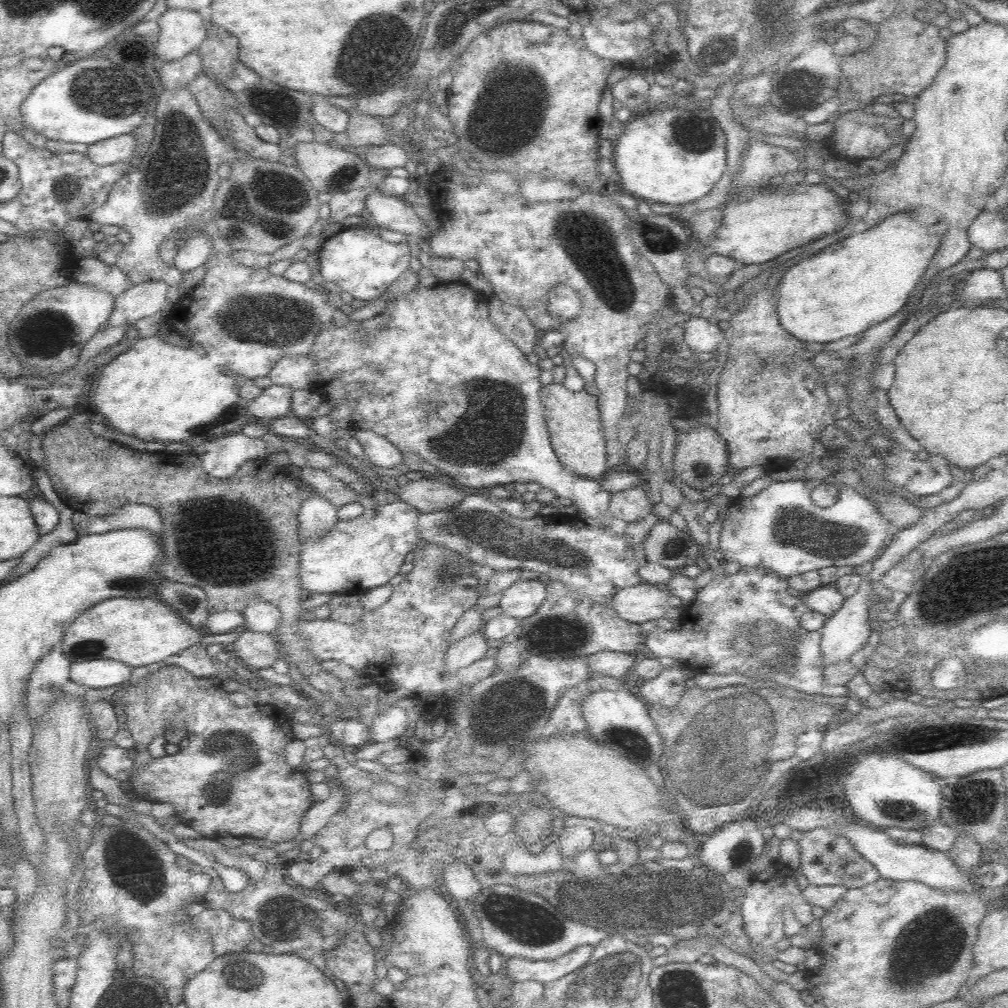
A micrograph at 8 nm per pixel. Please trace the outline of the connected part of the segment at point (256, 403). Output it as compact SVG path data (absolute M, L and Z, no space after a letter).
M272 385L246 404L248 414L254 414L254 419L269 421L284 416L289 412L291 396L294 388L290 386Z

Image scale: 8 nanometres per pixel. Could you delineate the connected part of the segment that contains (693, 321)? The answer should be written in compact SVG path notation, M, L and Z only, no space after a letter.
M690 317L681 325L684 329L684 342L691 348L691 352L698 356L718 353L720 343L725 340L725 332L720 329L718 320Z

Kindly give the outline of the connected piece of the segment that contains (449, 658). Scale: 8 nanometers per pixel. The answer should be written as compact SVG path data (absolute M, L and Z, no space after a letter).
M476 630L456 642L450 642L445 654L446 670L449 674L468 665L481 663L489 648L486 635L482 630Z

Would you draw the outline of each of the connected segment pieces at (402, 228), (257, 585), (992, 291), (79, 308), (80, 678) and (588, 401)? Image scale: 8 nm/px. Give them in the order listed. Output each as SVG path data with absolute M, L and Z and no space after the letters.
M378 188L366 196L365 216L376 220L382 228L406 235L416 234L422 228L422 220L407 202L384 194Z
M75 414L68 417L63 422L55 424L50 430L46 430L41 436L41 444L45 454L46 467L45 470L49 478L51 479L52 486L56 494L61 498L62 502L68 505L70 508L76 508L89 514L90 516L97 517L111 517L118 509L126 506L126 504L143 504L148 505L158 510L158 514L162 516L162 522L164 522L164 532L162 532L162 538L158 540L160 542L162 555L159 560L153 565L155 572L160 572L164 578L168 580L174 580L174 582L182 582L182 584L190 584L202 588L207 596L207 607L209 613L224 612L228 610L230 612L243 612L248 608L248 604L252 602L252 599L264 599L265 602L274 605L279 609L282 616L282 626L278 630L277 638L284 638L284 646L281 646L283 655L289 657L293 667L293 671L302 672L302 674L296 674L297 678L308 682L317 691L320 691L326 698L334 701L349 700L348 692L344 692L343 688L346 686L336 675L327 671L320 661L313 657L308 645L302 636L302 621L306 616L304 612L303 604L301 603L304 596L302 596L302 585L300 585L300 554L302 554L302 536L300 534L299 522L297 519L299 508L301 504L308 498L316 494L316 491L299 476L293 476L288 474L287 467L276 467L268 461L267 457L258 458L256 460L250 460L244 462L242 466L236 471L234 476L226 479L214 478L203 471L201 467L201 458L196 454L170 454L170 452L140 452L130 447L117 443L114 440L104 439L104 437L96 436L90 432L90 418L88 414Z
M984 266L971 271L962 284L957 286L955 292L959 293L956 300L998 300L1006 297L1002 284L1002 275L996 269Z
M72 282L48 288L26 302L9 324L8 346L26 374L44 372L52 376L60 370L70 370L79 362L82 346L108 320L114 303L115 296L93 284Z
M112 659L72 662L69 677L71 682L91 689L117 687L128 682L132 667Z
M553 382L540 388L539 399L544 407L544 416L549 439L556 456L567 470L572 470L576 476L598 479L607 470L607 454L605 451L606 439L602 432L601 414L597 398L584 389L581 391L570 391L563 384Z

